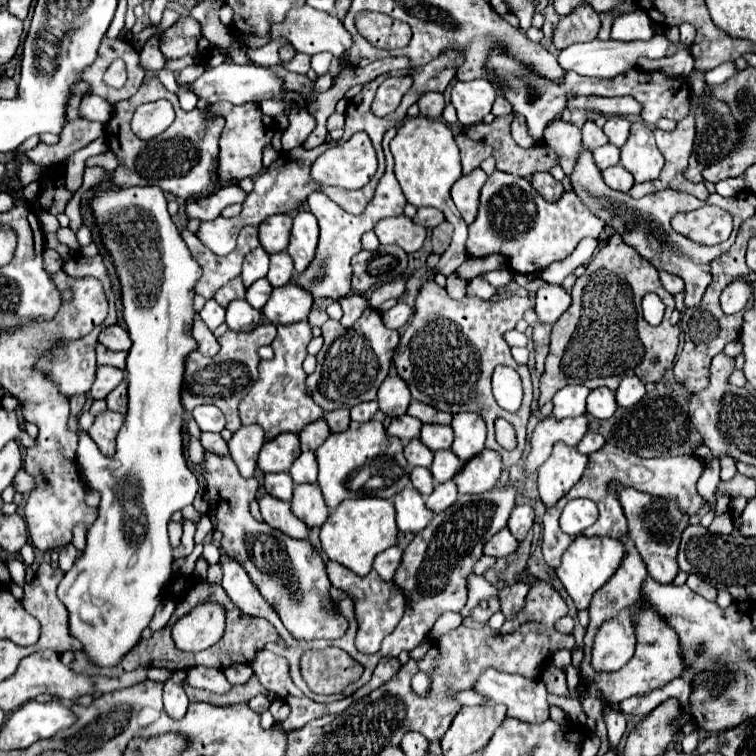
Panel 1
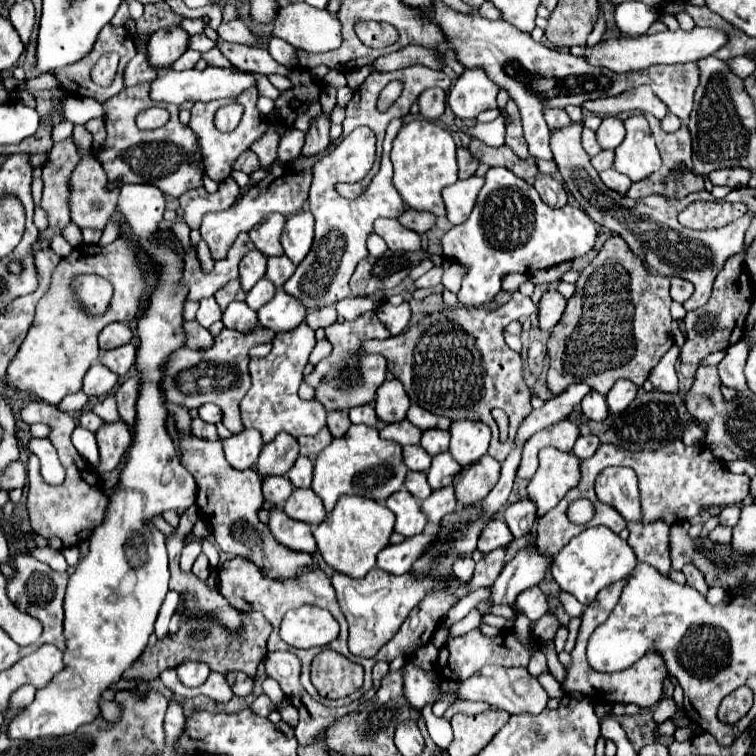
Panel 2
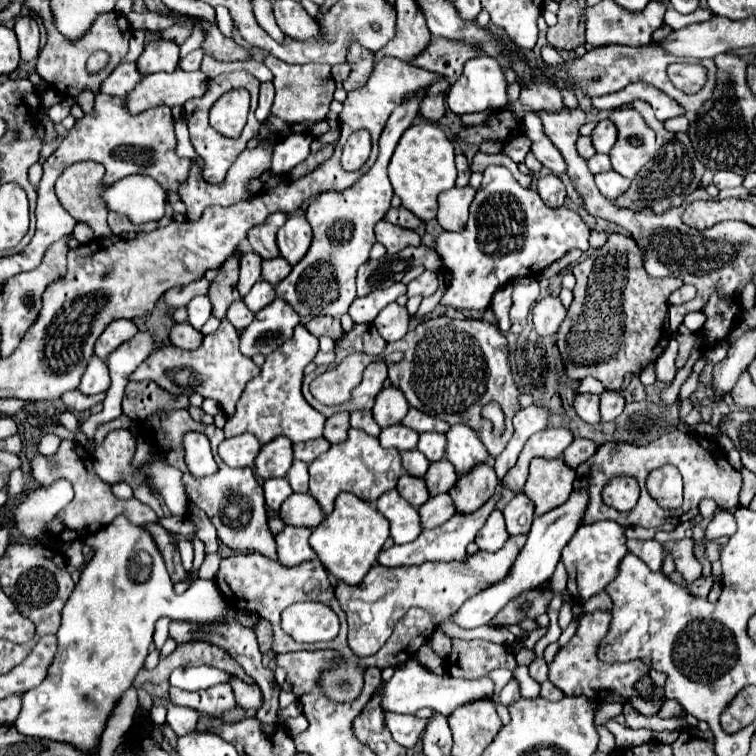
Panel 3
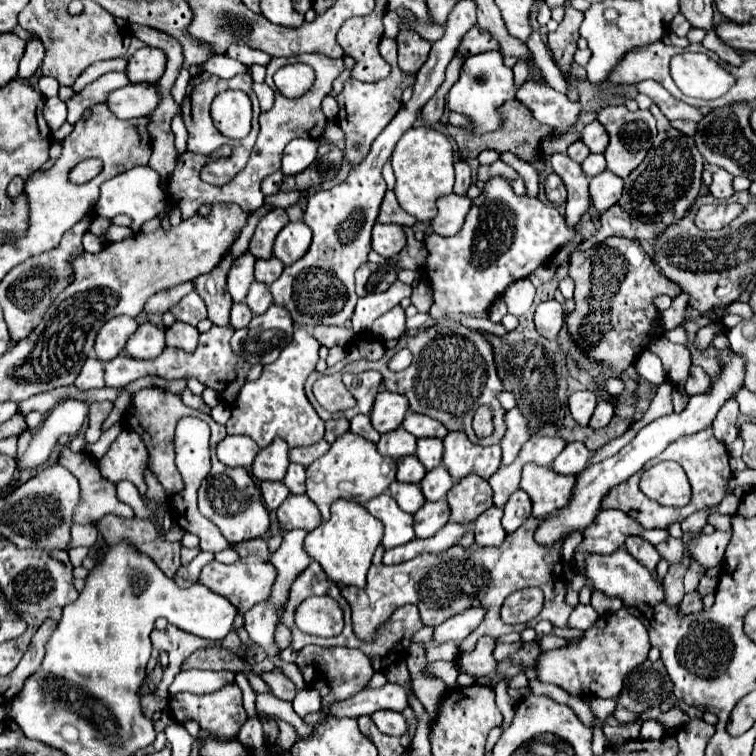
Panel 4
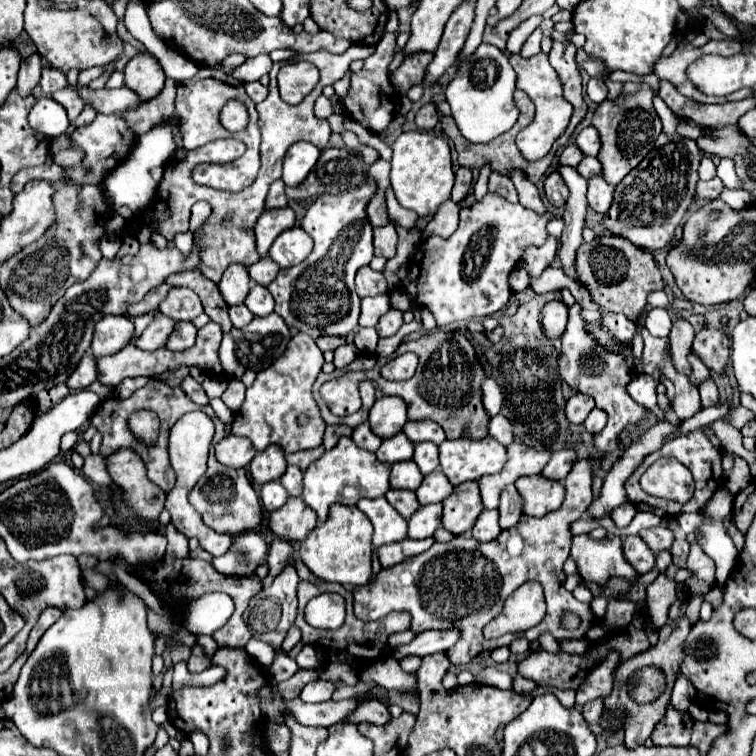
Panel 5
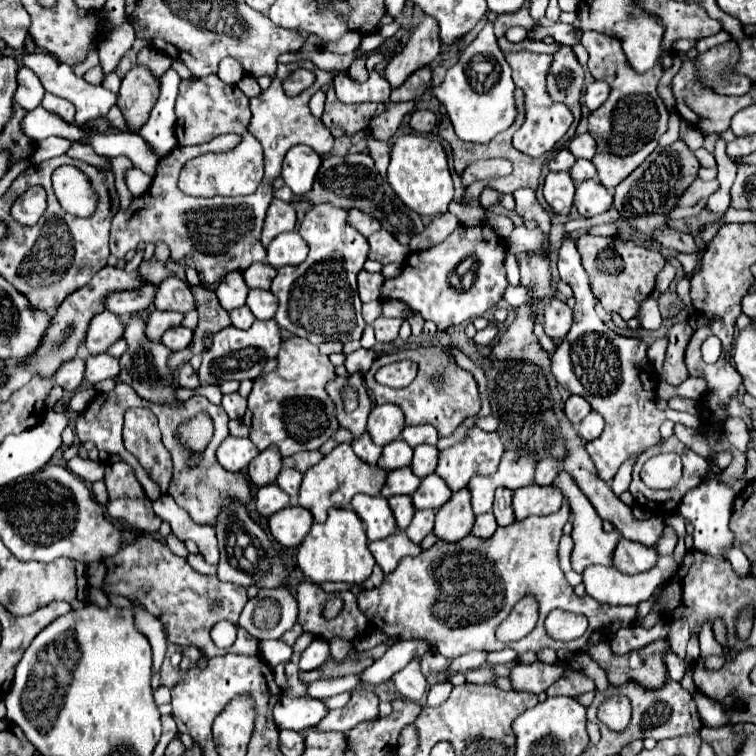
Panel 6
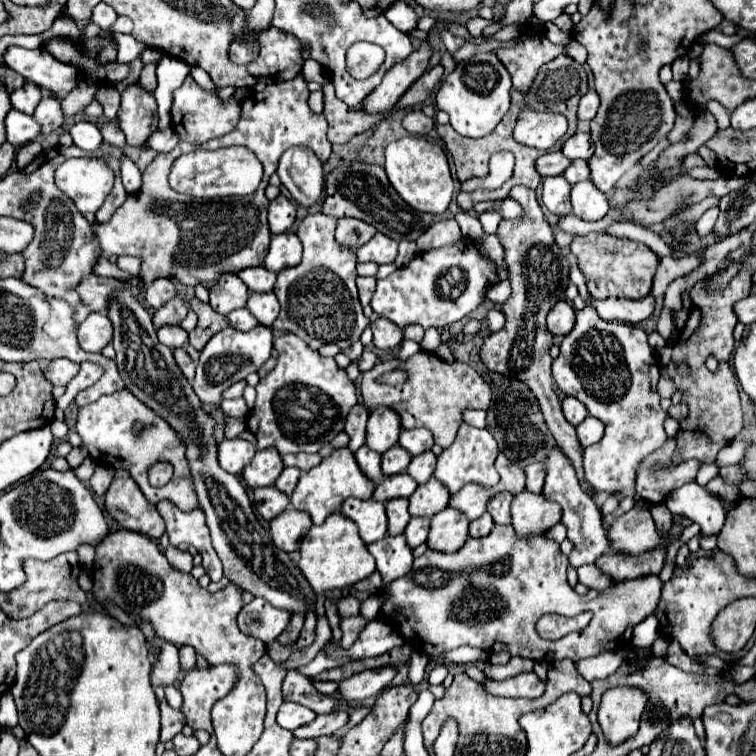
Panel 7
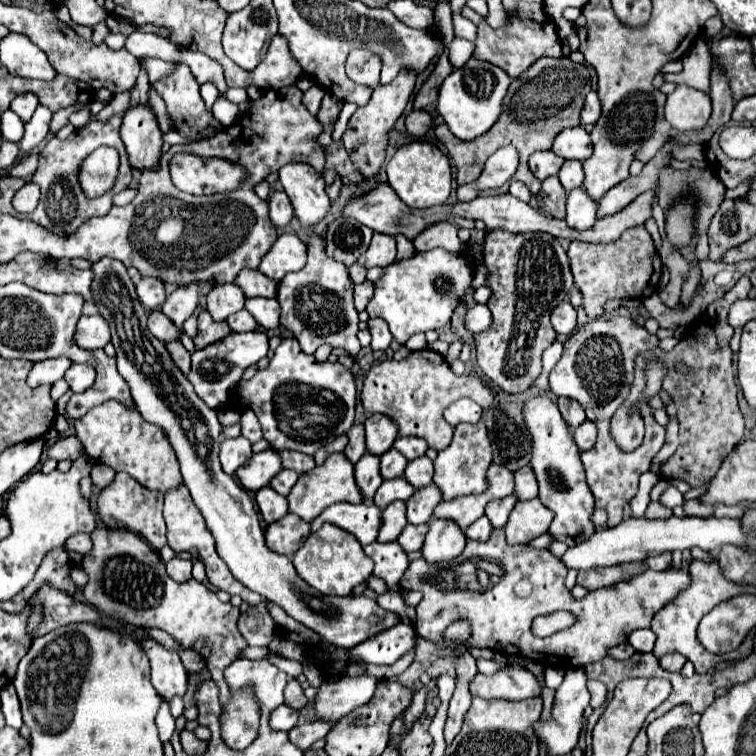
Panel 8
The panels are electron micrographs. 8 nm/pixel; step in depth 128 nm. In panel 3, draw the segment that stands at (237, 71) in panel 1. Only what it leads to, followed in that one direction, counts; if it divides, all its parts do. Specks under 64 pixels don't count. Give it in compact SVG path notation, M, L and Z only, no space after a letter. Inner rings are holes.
M178 68L170 74L148 74L126 94L124 108L136 116L156 106L182 106L186 100L202 96L206 84L208 76L204 72L184 72Z

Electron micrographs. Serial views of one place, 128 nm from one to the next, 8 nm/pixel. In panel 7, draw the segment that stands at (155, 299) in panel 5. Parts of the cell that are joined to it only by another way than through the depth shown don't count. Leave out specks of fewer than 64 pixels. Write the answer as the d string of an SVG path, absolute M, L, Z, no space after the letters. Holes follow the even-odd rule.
M90 274L90 276L84 276L74 290L78 292L80 302L90 312L98 312L98 310L106 308L108 296L110 296L110 292L116 292L116 288L120 288L120 282L116 282L112 278Z

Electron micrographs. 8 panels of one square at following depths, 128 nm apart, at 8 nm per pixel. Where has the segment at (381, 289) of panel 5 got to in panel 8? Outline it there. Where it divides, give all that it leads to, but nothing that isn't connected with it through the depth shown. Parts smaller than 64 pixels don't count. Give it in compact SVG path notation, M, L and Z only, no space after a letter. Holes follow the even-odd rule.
M362 282L362 284L356 284L354 286L354 304L356 304L356 310L358 312L366 310L366 304L370 302L372 292L374 292L372 282Z

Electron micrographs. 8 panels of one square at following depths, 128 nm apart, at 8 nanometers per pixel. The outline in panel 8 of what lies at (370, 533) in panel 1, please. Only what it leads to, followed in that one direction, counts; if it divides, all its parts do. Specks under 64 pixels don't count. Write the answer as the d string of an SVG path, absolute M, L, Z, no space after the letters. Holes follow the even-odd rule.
M324 524L318 532L314 532L304 542L304 546L294 554L292 562L294 562L298 576L304 582L308 582L312 588L320 590L322 594L336 594L336 596L346 596L348 592L352 592L354 586L358 586L360 582L372 576L372 568L374 568L372 560L368 560L368 556L364 554L360 542L350 532L344 532L342 528L334 528L332 524ZM322 542L328 542L332 546L334 558L330 562L322 562L318 556Z

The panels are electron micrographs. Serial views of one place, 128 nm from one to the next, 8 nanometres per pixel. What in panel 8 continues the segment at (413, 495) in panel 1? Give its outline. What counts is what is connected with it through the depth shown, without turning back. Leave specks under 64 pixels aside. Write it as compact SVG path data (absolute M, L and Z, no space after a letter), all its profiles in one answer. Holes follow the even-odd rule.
M362 502L362 504L332 504L328 506L320 516L316 516L310 522L312 532L316 532L324 522L330 522L338 528L344 528L346 532L354 534L356 540L366 546L372 544L380 530L380 508L374 502Z

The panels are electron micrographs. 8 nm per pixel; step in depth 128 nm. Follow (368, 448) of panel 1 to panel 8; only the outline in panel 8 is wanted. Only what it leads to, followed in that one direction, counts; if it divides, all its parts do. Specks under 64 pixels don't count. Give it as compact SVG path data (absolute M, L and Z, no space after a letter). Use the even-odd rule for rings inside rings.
M330 454L322 466L316 466L314 470L300 474L298 482L288 494L288 512L300 516L306 522L312 522L324 508L336 502L350 502L350 504L362 502L360 490L356 488L354 480L354 466L344 454Z

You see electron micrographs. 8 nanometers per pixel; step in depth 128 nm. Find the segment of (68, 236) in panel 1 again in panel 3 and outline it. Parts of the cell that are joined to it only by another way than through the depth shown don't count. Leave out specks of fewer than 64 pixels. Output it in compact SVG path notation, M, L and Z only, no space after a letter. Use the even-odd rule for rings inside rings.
M80 222L80 224L74 228L74 238L76 238L80 244L88 244L90 240L94 240L94 232L92 232L84 222Z

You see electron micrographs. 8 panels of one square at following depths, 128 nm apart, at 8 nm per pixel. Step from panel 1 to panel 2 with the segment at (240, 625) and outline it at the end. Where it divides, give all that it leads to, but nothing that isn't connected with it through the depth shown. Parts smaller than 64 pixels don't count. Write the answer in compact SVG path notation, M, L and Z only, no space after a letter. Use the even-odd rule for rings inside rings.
M246 612L242 614L244 620L244 630L240 636L232 636L230 632L224 632L224 628L216 622L208 620L208 626L202 630L204 638L202 640L194 640L190 634L194 632L192 628L192 620L184 620L180 624L180 630L174 636L166 636L162 640L158 640L152 648L148 646L142 656L136 660L136 664L132 664L132 668L124 674L128 680L130 678L140 678L140 680L154 680L160 676L162 670L170 670L176 668L178 664L182 664L184 660L194 660L194 662L204 662L208 664L214 672L220 674L228 674L234 670L240 670L244 674L248 674L250 678L256 676L256 666L266 658L266 640L272 632L272 626L268 620L264 620L264 616L260 612Z

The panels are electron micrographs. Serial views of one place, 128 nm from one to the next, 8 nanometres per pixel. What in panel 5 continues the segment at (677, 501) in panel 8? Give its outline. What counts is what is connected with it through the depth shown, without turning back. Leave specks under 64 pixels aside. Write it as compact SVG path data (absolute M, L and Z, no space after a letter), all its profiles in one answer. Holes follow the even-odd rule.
M724 486L718 488L710 500L700 508L704 522L694 534L688 536L688 542L700 544L700 548L716 562L716 586L722 588L738 562L738 550L724 528L724 518L732 514L732 492Z

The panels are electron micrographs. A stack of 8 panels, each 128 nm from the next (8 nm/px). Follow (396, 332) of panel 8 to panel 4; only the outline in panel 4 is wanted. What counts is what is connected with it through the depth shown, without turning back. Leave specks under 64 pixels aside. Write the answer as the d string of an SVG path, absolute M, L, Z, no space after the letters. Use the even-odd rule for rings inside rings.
M492 178L486 182L486 188L482 194L472 200L472 208L460 228L460 232L452 238L442 238L438 234L430 234L424 240L424 246L428 250L428 258L424 262L424 278L428 280L434 302L432 302L432 318L442 318L448 314L482 314L488 312L496 298L504 296L506 288L520 280L530 276L538 266L544 264L544 260L550 260L552 254L564 244L564 242L582 242L580 230L568 232L568 226L564 224L564 216L550 204L542 204L538 198L530 200L526 194L516 196L512 188L508 188L508 182L504 178Z

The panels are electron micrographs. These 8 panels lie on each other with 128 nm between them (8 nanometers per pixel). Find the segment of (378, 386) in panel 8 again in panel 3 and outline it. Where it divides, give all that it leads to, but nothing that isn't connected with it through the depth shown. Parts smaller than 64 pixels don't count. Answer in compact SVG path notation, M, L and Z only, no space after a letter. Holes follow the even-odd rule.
M448 316L428 320L426 326L416 326L398 342L388 344L388 350L404 350L404 360L400 364L388 364L388 380L400 388L410 406L424 414L436 416L448 424L466 424L478 432L486 450L498 456L514 428L512 416L520 410L518 390L514 386L508 368L508 344L498 326L484 320L456 320ZM358 352L352 356L346 356L340 366L314 378L314 382L310 384L312 396L326 406L336 406L336 404L330 404L330 394L332 394L332 402L350 400L350 392L360 382L364 368L374 360L376 356L362 356ZM496 400L506 416L506 430L500 438L492 434L488 420L482 420L480 410L488 402Z

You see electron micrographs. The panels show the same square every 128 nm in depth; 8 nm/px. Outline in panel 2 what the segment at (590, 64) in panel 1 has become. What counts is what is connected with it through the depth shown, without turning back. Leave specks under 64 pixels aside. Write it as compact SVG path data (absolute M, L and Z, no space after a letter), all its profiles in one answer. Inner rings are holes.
M694 26L692 30L676 30L676 32L660 32L660 34L646 34L646 36L636 36L636 38L616 38L616 40L606 40L600 42L594 48L582 48L574 46L570 52L576 56L588 56L592 64L604 64L604 68L612 68L616 72L630 72L630 70L640 70L648 68L652 64L684 64L684 62L696 62L706 56L712 56L716 50L720 50L728 42L728 34L718 28L700 28Z

